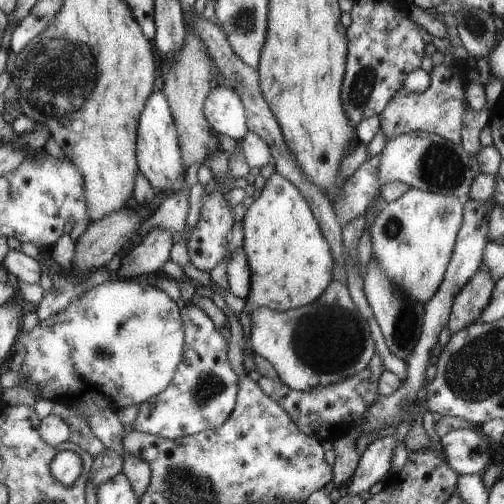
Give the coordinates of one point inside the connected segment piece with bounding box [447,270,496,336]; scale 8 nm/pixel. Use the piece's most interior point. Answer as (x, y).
(469, 304)

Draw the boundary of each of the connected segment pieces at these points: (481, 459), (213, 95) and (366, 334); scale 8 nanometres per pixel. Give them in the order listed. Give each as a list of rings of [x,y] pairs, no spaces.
[[[457,428],[440,437],[445,461],[459,475],[484,472],[492,457],[490,440],[478,428]]]
[[[216,85],[216,88],[207,96],[204,112],[214,132],[226,134],[236,142],[242,140],[247,134],[247,111],[242,97],[232,87]]]
[[[332,281],[310,304],[287,311],[256,307],[249,316],[252,352],[273,364],[281,381],[297,391],[340,383],[368,367],[376,353],[371,325],[342,281]]]

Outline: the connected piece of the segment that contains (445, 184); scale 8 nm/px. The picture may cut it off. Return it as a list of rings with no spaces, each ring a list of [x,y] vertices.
[[[412,131],[388,140],[381,154],[377,170],[379,192],[387,182],[402,181],[412,189],[468,199],[471,184],[477,175],[470,167],[470,157],[462,144],[446,140],[444,137],[426,131]]]

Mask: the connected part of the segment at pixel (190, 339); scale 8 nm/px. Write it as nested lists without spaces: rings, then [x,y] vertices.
[[[189,302],[183,310],[186,344],[183,362],[179,364],[171,384],[159,395],[138,405],[134,430],[170,440],[195,435],[204,429],[218,428],[235,410],[238,376],[228,362],[228,344],[216,330],[210,316]]]

